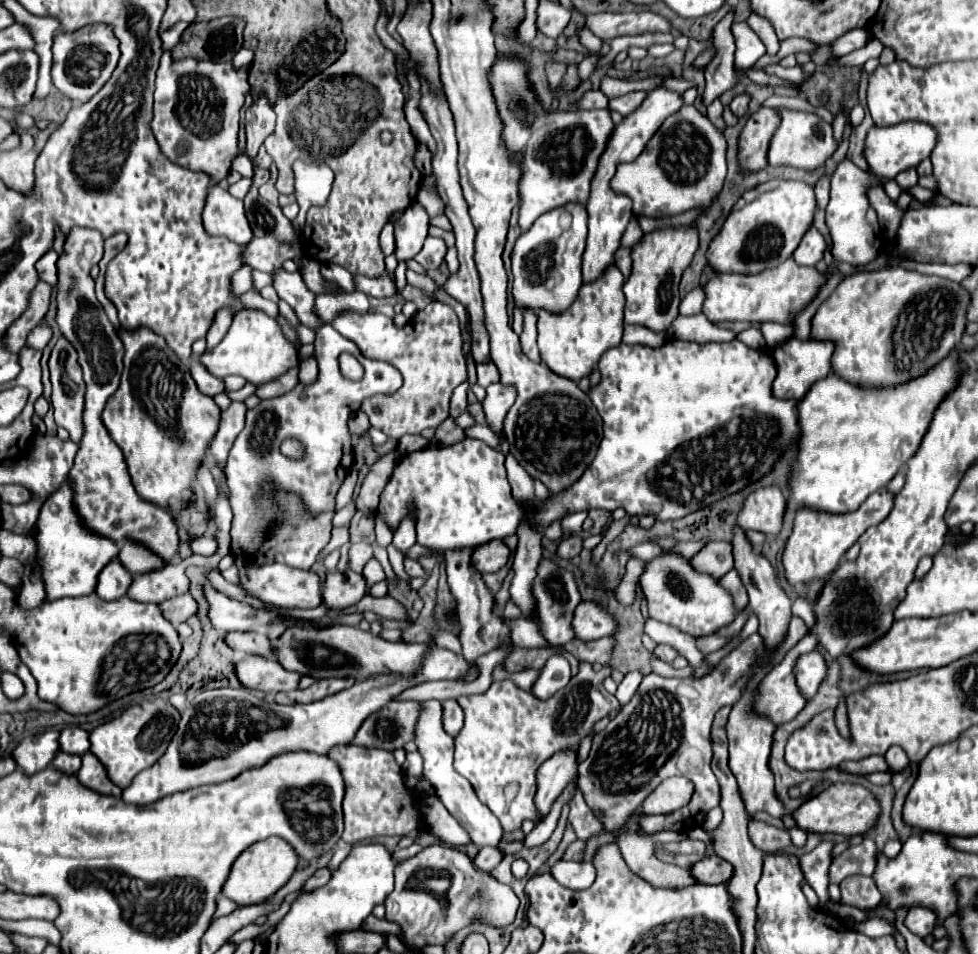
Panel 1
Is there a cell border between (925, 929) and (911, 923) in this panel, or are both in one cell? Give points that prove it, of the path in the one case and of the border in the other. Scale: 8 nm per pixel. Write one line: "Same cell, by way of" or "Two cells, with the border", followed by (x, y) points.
Same cell, by way of (918, 926)

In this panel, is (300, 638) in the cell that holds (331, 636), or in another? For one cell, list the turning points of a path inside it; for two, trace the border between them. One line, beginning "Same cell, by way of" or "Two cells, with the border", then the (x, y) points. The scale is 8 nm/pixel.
Same cell, by way of (316, 638)

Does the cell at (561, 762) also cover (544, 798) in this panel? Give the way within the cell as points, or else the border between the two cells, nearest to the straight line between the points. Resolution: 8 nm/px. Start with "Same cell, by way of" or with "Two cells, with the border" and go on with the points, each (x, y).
Same cell, by way of (551, 768), (542, 797)

